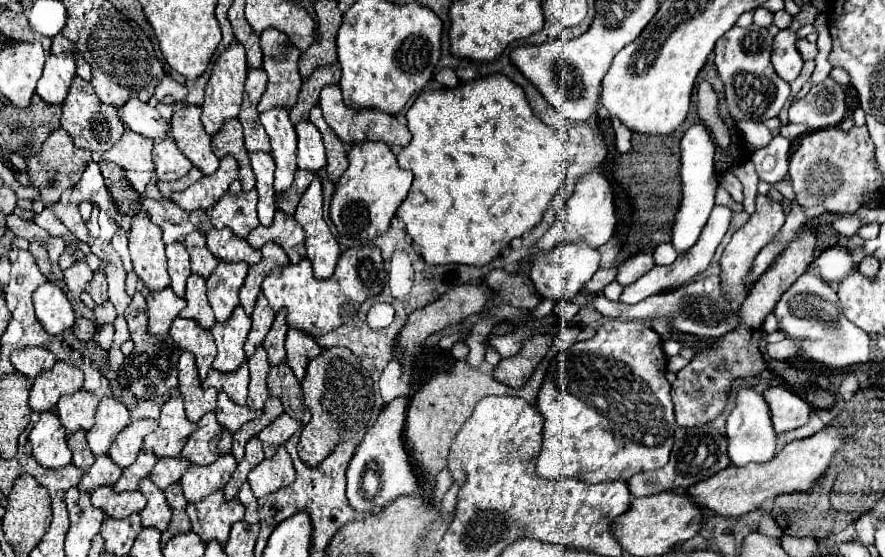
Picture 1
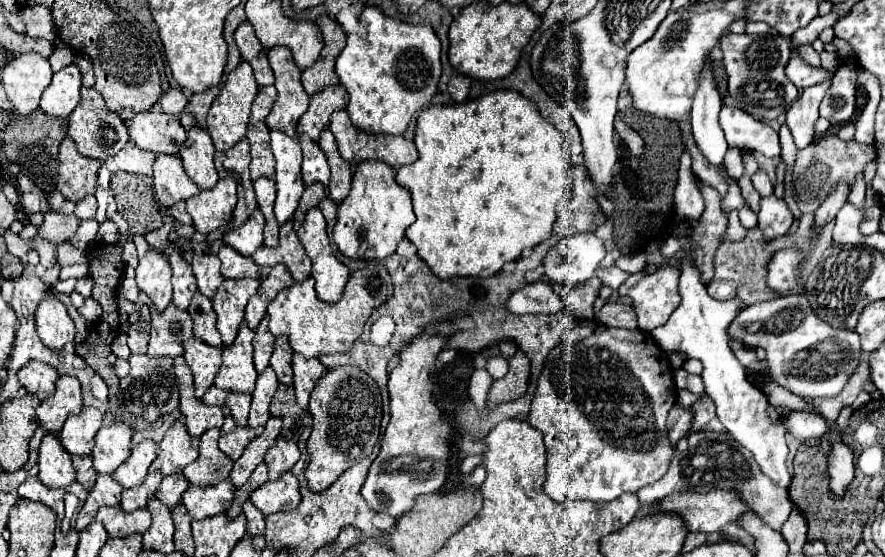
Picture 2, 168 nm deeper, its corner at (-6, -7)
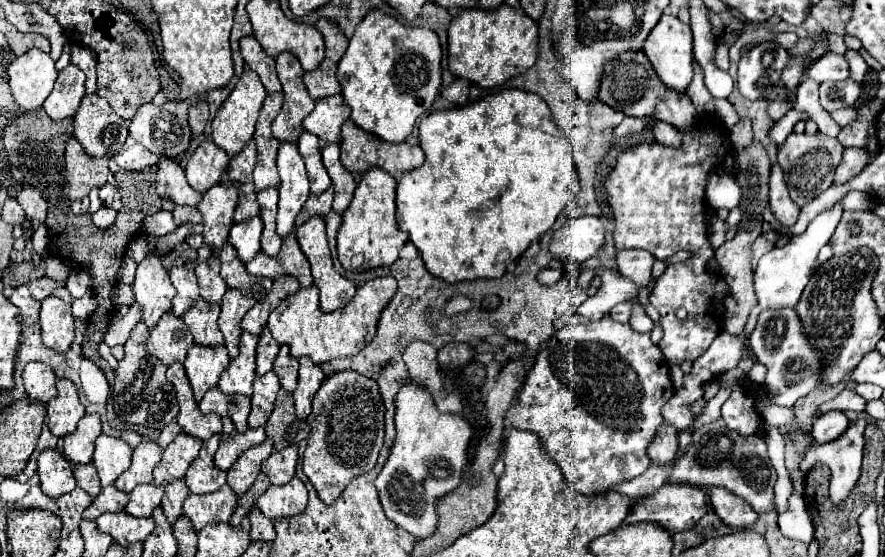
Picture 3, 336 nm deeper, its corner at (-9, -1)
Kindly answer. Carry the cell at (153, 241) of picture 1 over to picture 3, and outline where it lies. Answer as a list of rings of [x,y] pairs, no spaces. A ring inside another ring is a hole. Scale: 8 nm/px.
[[[150,254],[138,264],[132,290],[136,304],[142,308],[140,320],[148,328],[154,328],[160,316],[170,310],[174,298],[172,282],[158,256]]]

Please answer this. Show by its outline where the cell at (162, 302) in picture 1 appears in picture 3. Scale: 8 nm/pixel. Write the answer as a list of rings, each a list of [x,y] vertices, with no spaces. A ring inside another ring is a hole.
[[[172,312],[162,314],[158,324],[150,330],[148,352],[156,356],[164,366],[172,366],[174,362],[184,362],[188,348],[192,348],[194,340],[184,322]]]

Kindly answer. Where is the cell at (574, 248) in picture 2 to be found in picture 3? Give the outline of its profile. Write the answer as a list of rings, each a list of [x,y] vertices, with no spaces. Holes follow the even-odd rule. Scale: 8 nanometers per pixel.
[[[578,216],[564,222],[550,242],[552,256],[572,262],[586,262],[594,256],[604,240],[604,224],[598,216]]]

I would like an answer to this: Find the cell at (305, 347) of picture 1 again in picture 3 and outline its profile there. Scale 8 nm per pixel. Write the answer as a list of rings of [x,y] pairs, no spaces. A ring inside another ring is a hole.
[[[300,358],[300,376],[298,376],[298,386],[294,390],[294,404],[296,404],[296,416],[304,420],[310,414],[312,408],[312,396],[318,392],[318,388],[324,382],[324,374],[318,364],[314,364],[308,358]]]

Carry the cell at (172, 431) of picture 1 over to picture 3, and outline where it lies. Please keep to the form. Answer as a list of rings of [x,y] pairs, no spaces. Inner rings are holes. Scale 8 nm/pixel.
[[[178,434],[172,440],[172,444],[164,450],[160,464],[154,470],[154,484],[162,486],[162,484],[170,484],[172,480],[184,478],[188,466],[198,456],[200,448],[202,448],[200,440],[188,434]]]

